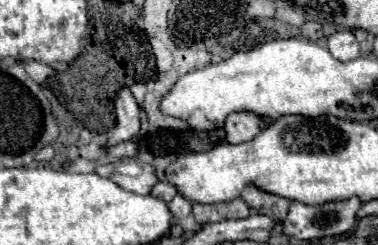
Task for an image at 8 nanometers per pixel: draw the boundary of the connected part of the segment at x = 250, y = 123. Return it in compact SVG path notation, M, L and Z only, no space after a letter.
M232 113L226 119L224 129L228 143L246 143L260 135L260 119L252 113Z

